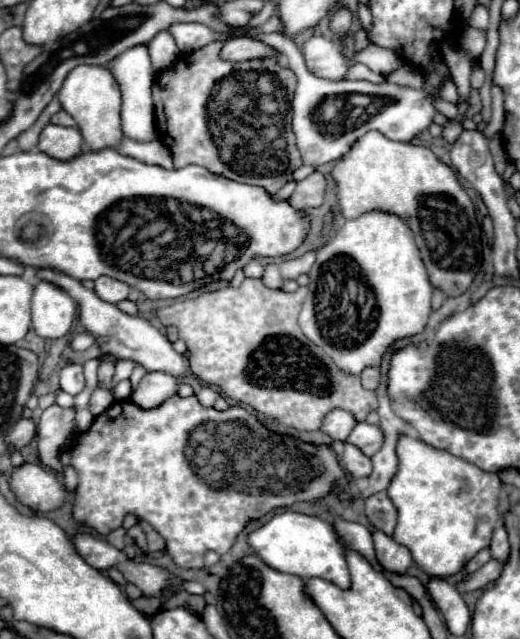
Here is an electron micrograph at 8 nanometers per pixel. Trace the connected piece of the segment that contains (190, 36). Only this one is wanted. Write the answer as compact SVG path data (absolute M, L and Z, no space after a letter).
M190 22L190 24L172 24L168 28L168 32L174 36L178 48L182 52L192 52L192 50L198 50L202 46L206 46L208 42L212 40L226 40L226 36L218 36L216 32L212 32L208 26L204 24L196 24L196 22Z

